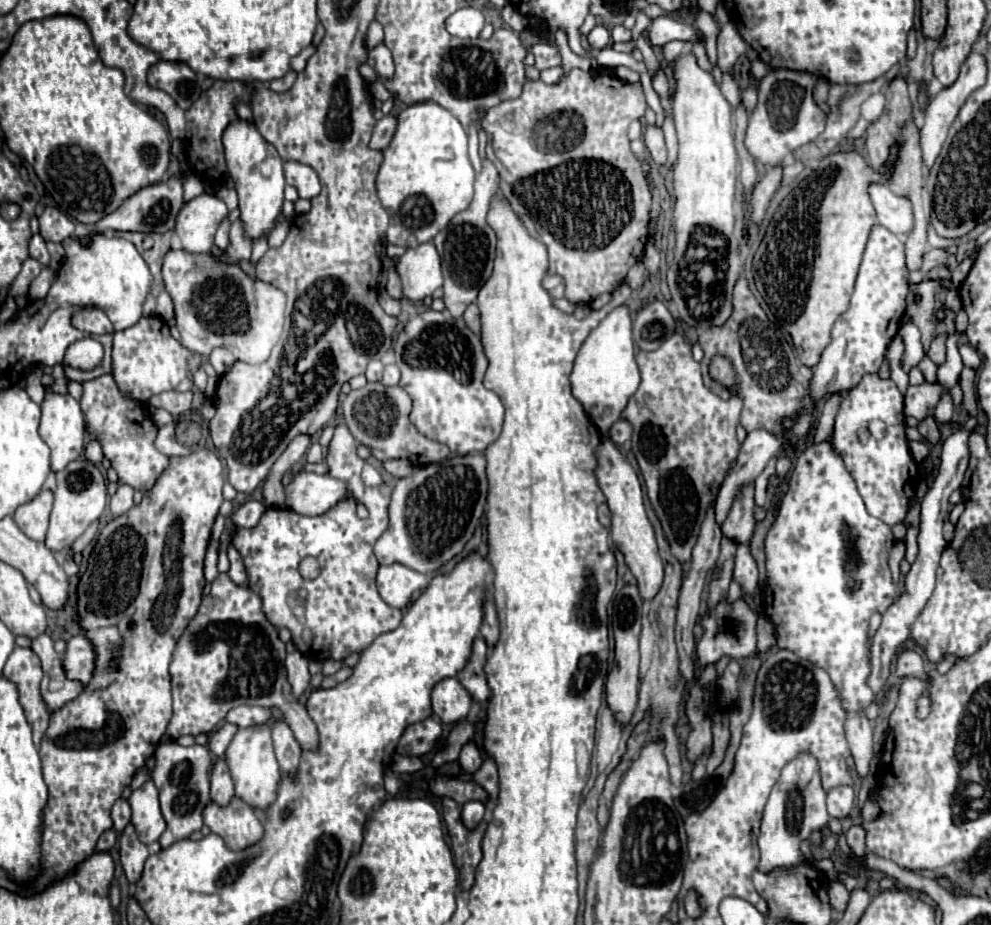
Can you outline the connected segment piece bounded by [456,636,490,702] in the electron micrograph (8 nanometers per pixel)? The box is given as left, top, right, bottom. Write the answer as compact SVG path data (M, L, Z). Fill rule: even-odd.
M476 636L474 646L472 646L472 656L470 656L468 664L464 666L464 670L460 670L456 676L476 702L486 702L490 698L490 688L488 688L488 682L484 676L486 652L488 652L486 642L482 640L482 636Z

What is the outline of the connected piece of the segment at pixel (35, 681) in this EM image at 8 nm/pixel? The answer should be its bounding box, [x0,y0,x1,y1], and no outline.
[4,648,50,746]

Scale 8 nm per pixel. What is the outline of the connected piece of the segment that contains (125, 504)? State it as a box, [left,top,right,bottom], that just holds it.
[110,484,134,516]

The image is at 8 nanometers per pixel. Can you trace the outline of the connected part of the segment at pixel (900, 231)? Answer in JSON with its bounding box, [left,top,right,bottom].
[868,184,914,238]

